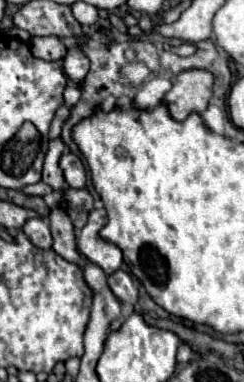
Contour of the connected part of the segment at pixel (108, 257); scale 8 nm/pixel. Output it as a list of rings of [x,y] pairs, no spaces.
[[[93,209],[89,213],[85,227],[79,231],[77,247],[91,263],[99,265],[107,275],[111,275],[113,271],[117,271],[121,267],[123,253],[117,245],[99,237],[99,231],[105,223],[107,223],[107,211],[105,209]]]

